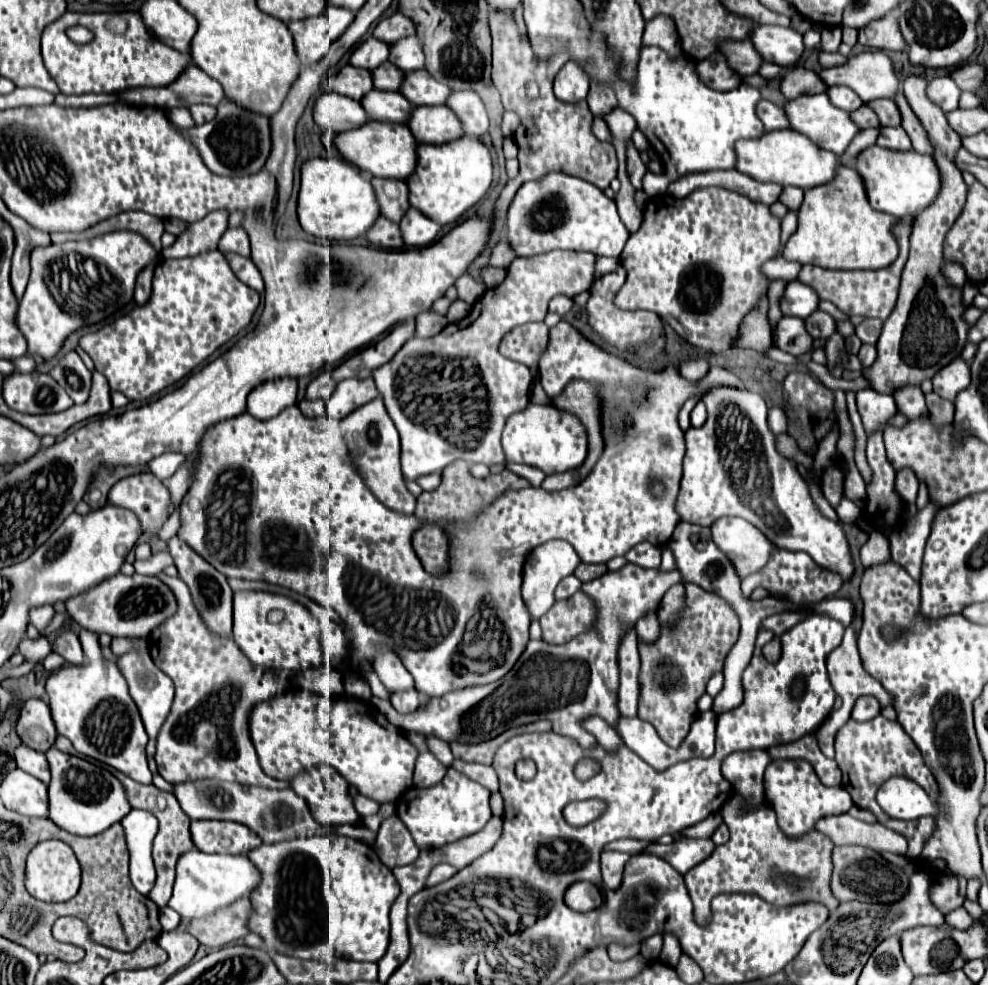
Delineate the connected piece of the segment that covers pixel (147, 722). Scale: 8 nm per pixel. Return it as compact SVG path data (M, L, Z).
M128 652L128 654L122 654L118 658L118 666L120 666L124 678L128 680L130 696L138 704L138 710L140 710L140 716L142 716L142 722L146 726L148 736L152 740L156 740L156 736L160 732L160 726L164 724L164 718L170 712L170 708L172 708L174 682L152 662L150 654L146 654L146 652Z

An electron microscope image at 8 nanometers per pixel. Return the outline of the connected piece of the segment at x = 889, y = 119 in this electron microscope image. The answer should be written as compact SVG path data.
M874 100L874 102L868 102L868 106L872 106L872 110L878 114L882 126L900 126L902 124L902 114L894 100Z

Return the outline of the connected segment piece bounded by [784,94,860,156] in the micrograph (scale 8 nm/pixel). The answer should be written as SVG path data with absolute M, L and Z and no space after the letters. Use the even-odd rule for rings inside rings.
M814 94L814 96L804 96L804 98L796 98L790 100L786 106L786 116L790 118L790 126L812 138L812 142L824 150L832 150L834 154L842 156L846 152L846 148L850 146L850 142L854 140L854 136L860 132L860 126L856 126L856 122L852 122L850 114L846 110L840 110L836 106L832 106L830 98L826 94Z

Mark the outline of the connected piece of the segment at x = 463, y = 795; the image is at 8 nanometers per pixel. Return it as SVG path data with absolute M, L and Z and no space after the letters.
M448 768L448 774L442 778L442 782L430 788L412 786L410 790L406 790L398 798L396 810L398 818L408 826L416 846L420 850L432 850L482 830L492 817L490 796L491 793L484 786L456 772L454 768Z

